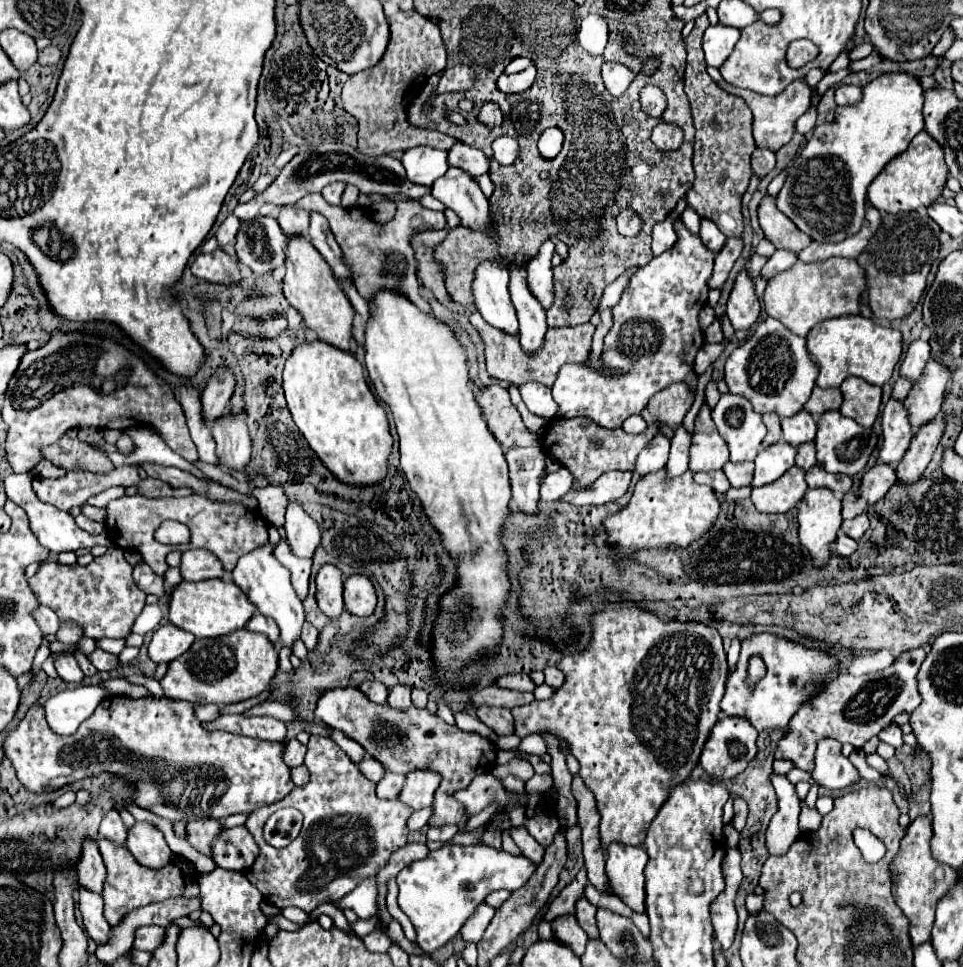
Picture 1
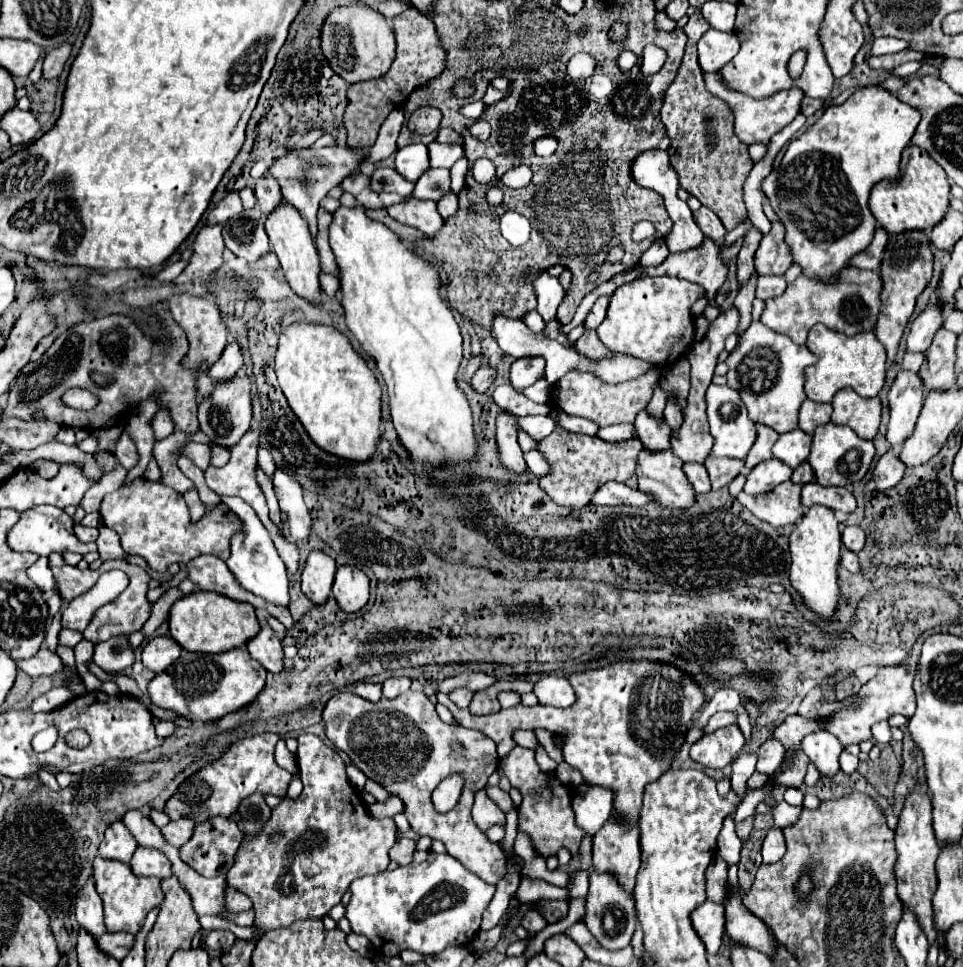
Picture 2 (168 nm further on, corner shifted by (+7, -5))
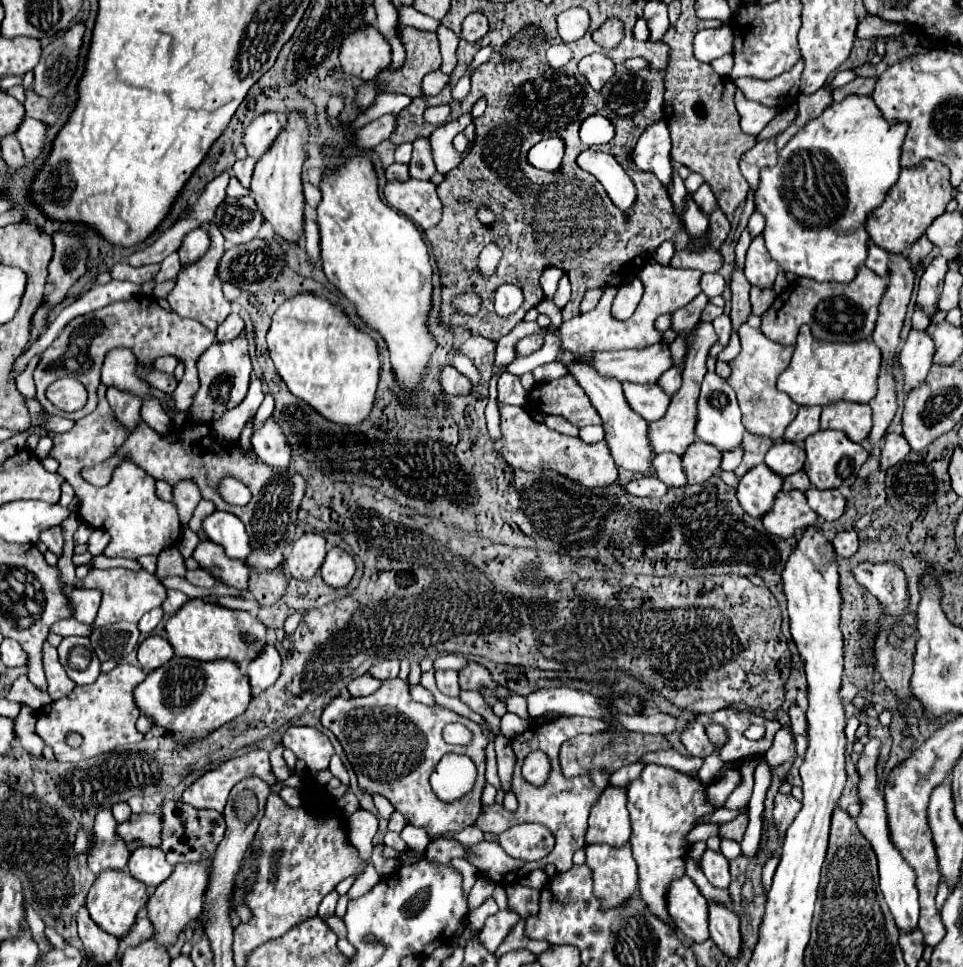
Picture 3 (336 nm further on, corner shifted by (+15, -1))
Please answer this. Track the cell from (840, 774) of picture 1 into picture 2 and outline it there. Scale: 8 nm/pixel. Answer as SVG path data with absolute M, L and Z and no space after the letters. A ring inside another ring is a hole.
M826 730L812 732L802 738L802 750L804 754L816 764L820 774L834 776L840 770L838 756L844 750L838 742L838 738Z

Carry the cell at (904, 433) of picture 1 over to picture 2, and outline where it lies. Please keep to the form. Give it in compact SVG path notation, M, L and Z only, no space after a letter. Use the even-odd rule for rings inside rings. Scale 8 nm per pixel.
M900 370L888 394L890 424L888 424L886 440L890 442L892 448L900 448L902 442L912 434L916 418L924 404L924 396L926 392L920 374Z

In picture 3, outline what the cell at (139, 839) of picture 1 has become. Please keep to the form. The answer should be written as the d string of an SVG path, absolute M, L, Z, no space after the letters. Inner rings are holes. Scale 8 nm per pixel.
M136 848L130 854L130 862L128 862L128 872L144 882L146 886L158 886L160 882L164 882L170 874L172 874L172 866L166 862L164 852L160 848Z

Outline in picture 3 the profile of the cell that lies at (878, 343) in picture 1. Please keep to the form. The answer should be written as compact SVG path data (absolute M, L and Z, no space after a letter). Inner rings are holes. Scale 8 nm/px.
M802 326L796 342L796 350L792 356L790 366L780 374L778 378L778 388L786 392L796 404L800 406L826 406L836 400L850 400L850 402L860 402L866 404L870 398L876 396L876 378L880 370L880 348L870 342L870 340L860 340L860 342L820 342L810 326Z

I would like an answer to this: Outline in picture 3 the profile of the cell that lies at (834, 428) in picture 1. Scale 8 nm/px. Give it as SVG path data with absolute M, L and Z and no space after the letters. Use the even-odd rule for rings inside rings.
M818 430L816 434L810 434L804 440L804 450L806 450L804 470L810 476L812 486L818 490L838 488L842 484L852 486L860 466L868 460L868 452L860 444L852 442L844 432L838 432L838 430Z

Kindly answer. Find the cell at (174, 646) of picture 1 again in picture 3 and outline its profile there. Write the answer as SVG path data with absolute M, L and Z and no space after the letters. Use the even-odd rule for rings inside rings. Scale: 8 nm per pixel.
M148 636L138 646L138 662L146 672L156 670L158 666L166 664L172 658L174 650L170 642L162 636Z

